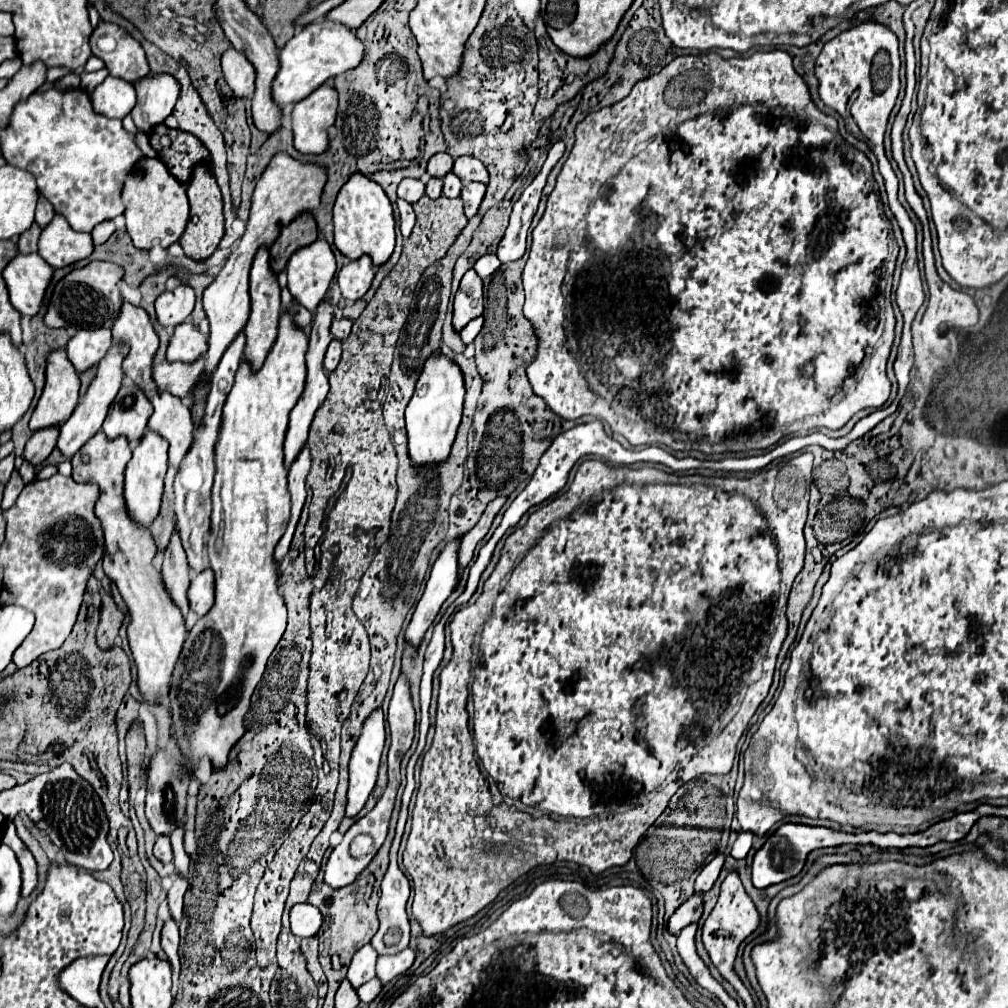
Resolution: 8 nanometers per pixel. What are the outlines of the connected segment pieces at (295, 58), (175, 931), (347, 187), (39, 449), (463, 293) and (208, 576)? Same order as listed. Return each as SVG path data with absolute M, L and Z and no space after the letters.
M317 19L297 31L291 41L279 51L279 71L273 79L273 101L283 109L289 103L297 103L313 93L327 79L337 77L359 65L363 57L363 43L351 29L341 23Z
M173 919L165 921L163 933L161 933L161 947L173 967L173 991L177 991L177 981L179 981L179 971L181 971L181 963L179 963L179 927Z
M353 173L353 177L349 177L349 181L341 187L335 207L333 207L333 225L335 225L335 247L349 259L359 259L361 255L369 255L373 259L373 265L383 265L395 247L395 219L393 219L393 209L391 209L391 201L385 195L385 191L381 189L381 185L377 185L375 181L369 181L369 177L361 177L359 173Z
M51 427L51 429L39 429L33 433L33 437L29 439L29 443L25 445L25 459L31 461L33 465L39 465L43 459L49 457L49 453L55 447L55 441L59 437L59 427Z
M469 269L459 285L459 291L455 293L455 305L453 305L453 327L455 331L461 331L471 319L479 317L483 313L483 279L477 277L475 269Z
M207 567L205 571L193 575L191 579L191 587L187 591L191 609L203 617L211 607L213 607L213 599L215 599L215 589L213 589L213 571Z

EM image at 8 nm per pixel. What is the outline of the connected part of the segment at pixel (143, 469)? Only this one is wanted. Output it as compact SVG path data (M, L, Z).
M147 431L133 449L133 457L125 469L125 505L135 525L147 529L157 519L163 499L165 473L167 473L167 441L161 441L157 433Z

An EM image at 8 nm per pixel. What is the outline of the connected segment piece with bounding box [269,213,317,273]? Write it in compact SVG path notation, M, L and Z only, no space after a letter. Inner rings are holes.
M301 213L289 225L281 225L277 241L269 247L273 271L279 273L297 249L311 245L315 239L317 239L317 221L313 213Z

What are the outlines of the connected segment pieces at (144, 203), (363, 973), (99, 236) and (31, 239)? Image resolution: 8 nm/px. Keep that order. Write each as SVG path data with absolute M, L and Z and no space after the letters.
M141 157L133 173L129 173L125 179L121 199L125 201L123 215L127 221L129 237L137 249L151 249L151 243L155 239L161 241L161 247L169 247L171 243L179 241L189 219L189 201L185 197L185 183L177 181L177 177L169 173L161 159Z
M371 945L361 947L349 965L347 979L353 985L353 989L359 989L363 983L375 977L375 961L377 961L377 951Z
M103 221L101 225L97 225L97 229L93 229L93 231L91 231L95 245L99 245L99 243L107 241L107 239L109 239L109 235L111 235L113 231L115 231L115 223L113 223L113 221Z
M33 223L25 233L19 235L19 253L33 253L37 251L37 241L39 241L41 227Z

